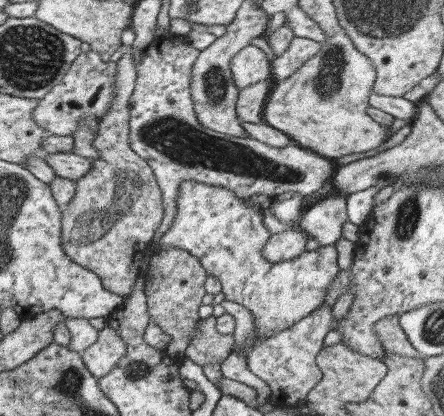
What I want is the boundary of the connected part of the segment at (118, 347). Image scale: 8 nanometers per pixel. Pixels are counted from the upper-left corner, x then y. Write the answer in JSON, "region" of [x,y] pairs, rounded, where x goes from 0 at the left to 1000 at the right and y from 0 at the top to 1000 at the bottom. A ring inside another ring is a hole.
{"region":[[[241,784],[221,798],[221,817],[182,849],[185,870],[200,897],[218,913],[241,904],[268,865],[286,851],[286,832],[277,825],[259,788]]]}

